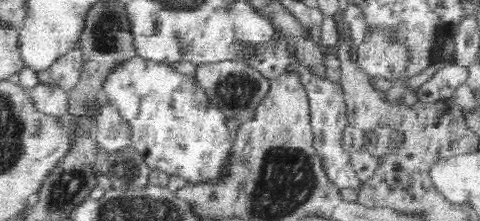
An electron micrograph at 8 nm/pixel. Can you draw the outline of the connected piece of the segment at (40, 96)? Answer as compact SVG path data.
M41 83L30 93L37 112L54 117L57 121L69 113L67 91L59 86Z

